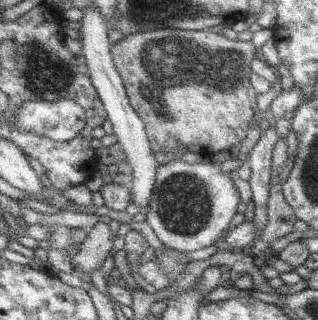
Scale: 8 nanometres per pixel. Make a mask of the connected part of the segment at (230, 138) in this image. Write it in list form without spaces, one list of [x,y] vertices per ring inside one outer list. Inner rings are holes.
[[[165,29],[165,30],[150,30],[149,32],[136,32],[135,34],[128,34],[120,41],[115,43],[110,48],[110,55],[122,80],[128,104],[131,106],[133,112],[141,118],[144,125],[144,132],[151,147],[156,150],[159,148],[166,148],[171,154],[171,151],[187,151],[198,150],[200,152],[217,153],[222,150],[227,150],[237,145],[246,136],[246,131],[249,128],[250,119],[256,111],[256,92],[250,85],[250,69],[249,64],[251,60],[256,58],[257,49],[248,42],[239,40],[230,40],[224,37],[221,33],[213,33],[210,30],[179,30],[179,29]]]

